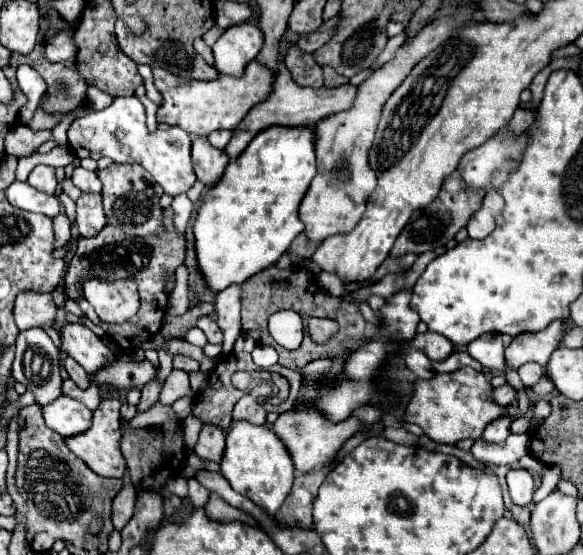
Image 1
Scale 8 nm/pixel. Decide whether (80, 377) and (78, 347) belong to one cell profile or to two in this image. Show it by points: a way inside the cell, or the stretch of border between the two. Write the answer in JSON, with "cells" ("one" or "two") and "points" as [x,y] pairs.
{"cells":"two","points":[[69,355],[89,375]]}

